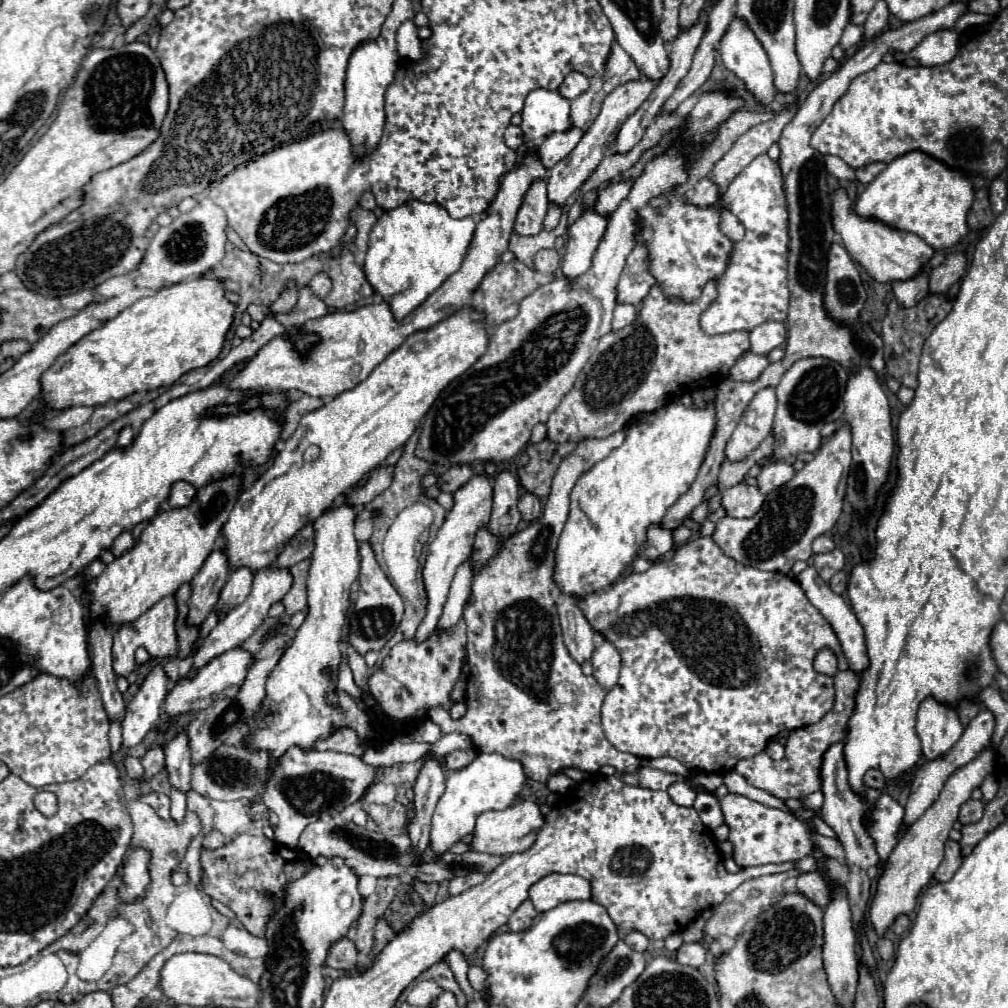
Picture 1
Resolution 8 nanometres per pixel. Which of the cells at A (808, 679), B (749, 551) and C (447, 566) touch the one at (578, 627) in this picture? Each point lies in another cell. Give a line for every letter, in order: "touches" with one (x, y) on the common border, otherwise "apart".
A: touches (586, 617)
B: apart
C: apart

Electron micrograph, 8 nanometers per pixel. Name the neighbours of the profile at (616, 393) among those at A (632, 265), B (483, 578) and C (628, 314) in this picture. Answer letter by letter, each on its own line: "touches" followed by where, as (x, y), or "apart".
A: touches (646, 295)
B: touches (600, 438)
C: touches (629, 324)

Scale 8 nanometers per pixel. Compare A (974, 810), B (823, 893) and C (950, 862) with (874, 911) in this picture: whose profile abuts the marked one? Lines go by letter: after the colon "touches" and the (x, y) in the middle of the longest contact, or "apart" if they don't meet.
A: touches (960, 807)
B: apart
C: touches (942, 859)

